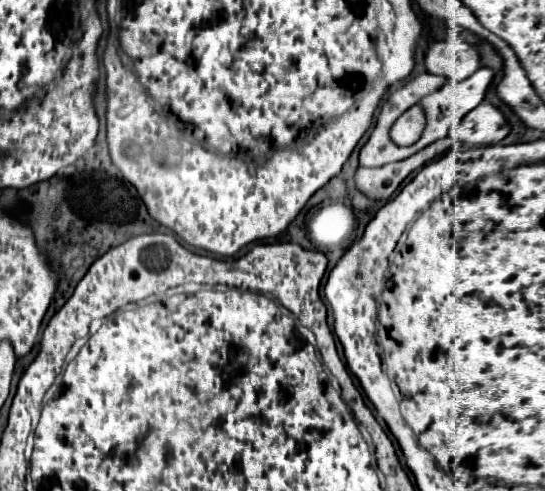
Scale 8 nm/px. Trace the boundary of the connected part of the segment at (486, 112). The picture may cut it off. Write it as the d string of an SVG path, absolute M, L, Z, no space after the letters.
M489 103L473 109L457 127L449 131L449 135L461 145L491 145L505 139L511 131L505 115Z

